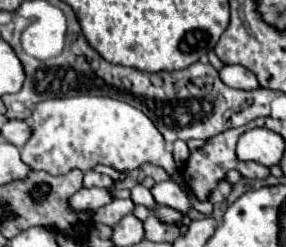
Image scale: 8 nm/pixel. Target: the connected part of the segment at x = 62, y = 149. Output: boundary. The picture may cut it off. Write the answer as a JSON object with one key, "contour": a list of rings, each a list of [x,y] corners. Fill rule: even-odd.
{"contour":[[[78,95],[78,97],[62,97],[62,99],[46,99],[36,103],[30,109],[30,139],[22,145],[20,157],[30,167],[30,171],[46,171],[50,175],[64,175],[72,169],[80,169],[82,173],[92,171],[96,165],[108,165],[118,173],[130,173],[144,163],[160,165],[170,175],[176,171],[172,151],[166,147],[160,131],[154,123],[136,107],[112,99],[112,97],[96,97],[96,95]]]}

